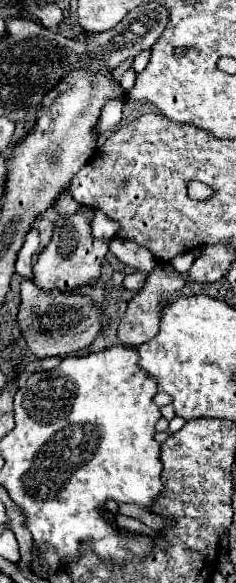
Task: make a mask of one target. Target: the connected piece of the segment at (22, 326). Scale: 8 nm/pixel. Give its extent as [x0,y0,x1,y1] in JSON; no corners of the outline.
[16,278,104,360]

